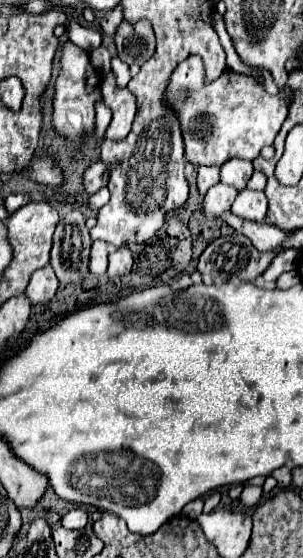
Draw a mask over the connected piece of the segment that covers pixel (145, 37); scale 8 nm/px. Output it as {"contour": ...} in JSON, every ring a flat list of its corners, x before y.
{"contour":[[125,19,117,27,115,33,115,45,117,45,117,55,121,61,127,65,143,65,153,53,155,53,155,41,153,41,153,31,147,25,147,31,143,23,127,23]]}

